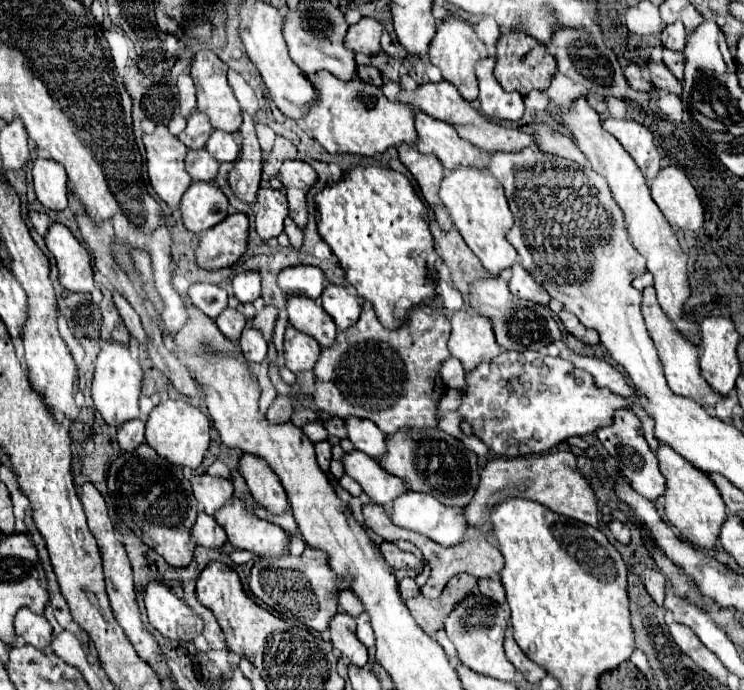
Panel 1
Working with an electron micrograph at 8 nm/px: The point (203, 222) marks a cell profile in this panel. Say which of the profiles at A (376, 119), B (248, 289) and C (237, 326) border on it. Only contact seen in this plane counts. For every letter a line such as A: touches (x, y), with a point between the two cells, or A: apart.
A: apart
B: apart
C: apart

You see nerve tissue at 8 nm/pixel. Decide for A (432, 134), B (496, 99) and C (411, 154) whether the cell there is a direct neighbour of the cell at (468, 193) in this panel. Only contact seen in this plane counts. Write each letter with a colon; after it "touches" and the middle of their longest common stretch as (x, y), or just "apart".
A: touches (465, 165)
B: apart
C: touches (442, 202)

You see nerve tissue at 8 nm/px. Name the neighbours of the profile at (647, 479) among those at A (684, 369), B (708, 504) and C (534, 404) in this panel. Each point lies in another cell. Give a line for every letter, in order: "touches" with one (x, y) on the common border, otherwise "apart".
A: apart
B: touches (660, 472)
C: touches (611, 421)

